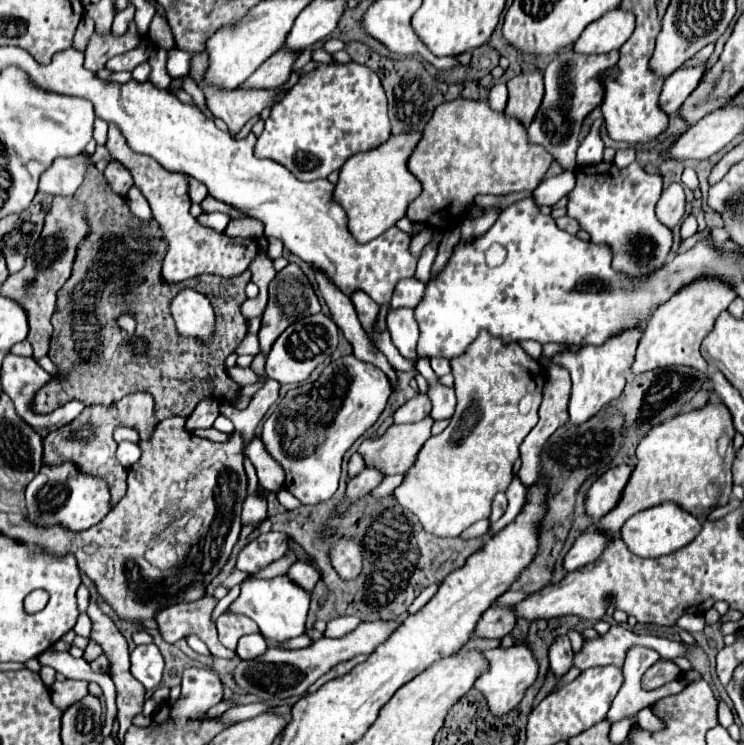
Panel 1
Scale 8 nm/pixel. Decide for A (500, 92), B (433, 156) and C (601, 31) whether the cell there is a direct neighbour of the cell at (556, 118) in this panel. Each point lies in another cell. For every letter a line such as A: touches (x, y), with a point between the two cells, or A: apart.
A: apart
B: touches (539, 144)
C: touches (592, 53)

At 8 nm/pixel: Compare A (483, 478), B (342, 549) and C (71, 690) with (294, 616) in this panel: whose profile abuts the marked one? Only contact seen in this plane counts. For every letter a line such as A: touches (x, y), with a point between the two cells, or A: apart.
A: apart
B: apart
C: apart

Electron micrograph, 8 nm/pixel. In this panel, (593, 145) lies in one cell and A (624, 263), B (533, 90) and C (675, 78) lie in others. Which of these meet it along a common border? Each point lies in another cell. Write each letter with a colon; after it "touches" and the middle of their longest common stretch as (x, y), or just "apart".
A: touches (589, 164)
B: apart
C: apart

